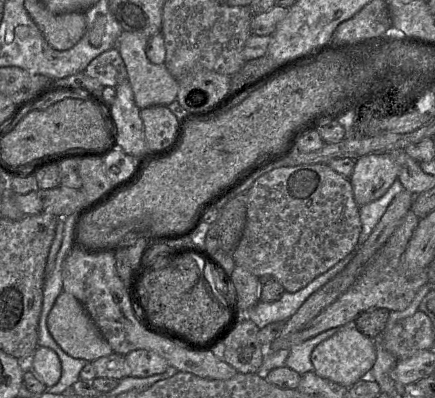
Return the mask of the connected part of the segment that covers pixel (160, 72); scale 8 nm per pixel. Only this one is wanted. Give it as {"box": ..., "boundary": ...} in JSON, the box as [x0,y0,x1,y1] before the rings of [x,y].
{"box":[117,31,178,109],"boundary":[[[123,31],[117,49],[125,63],[129,82],[134,95],[134,102],[139,109],[151,106],[168,106],[177,99],[178,81],[169,73],[165,64],[153,64],[146,56],[148,38],[132,32]]]}

